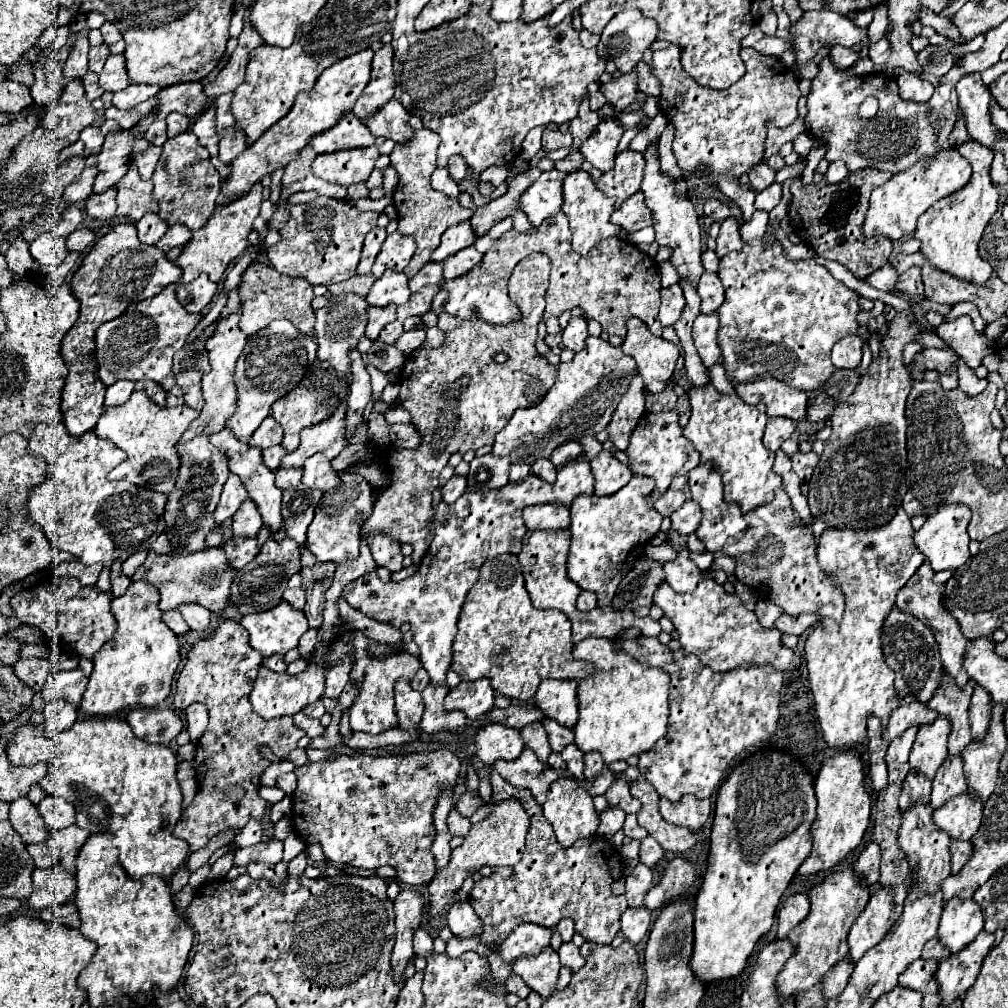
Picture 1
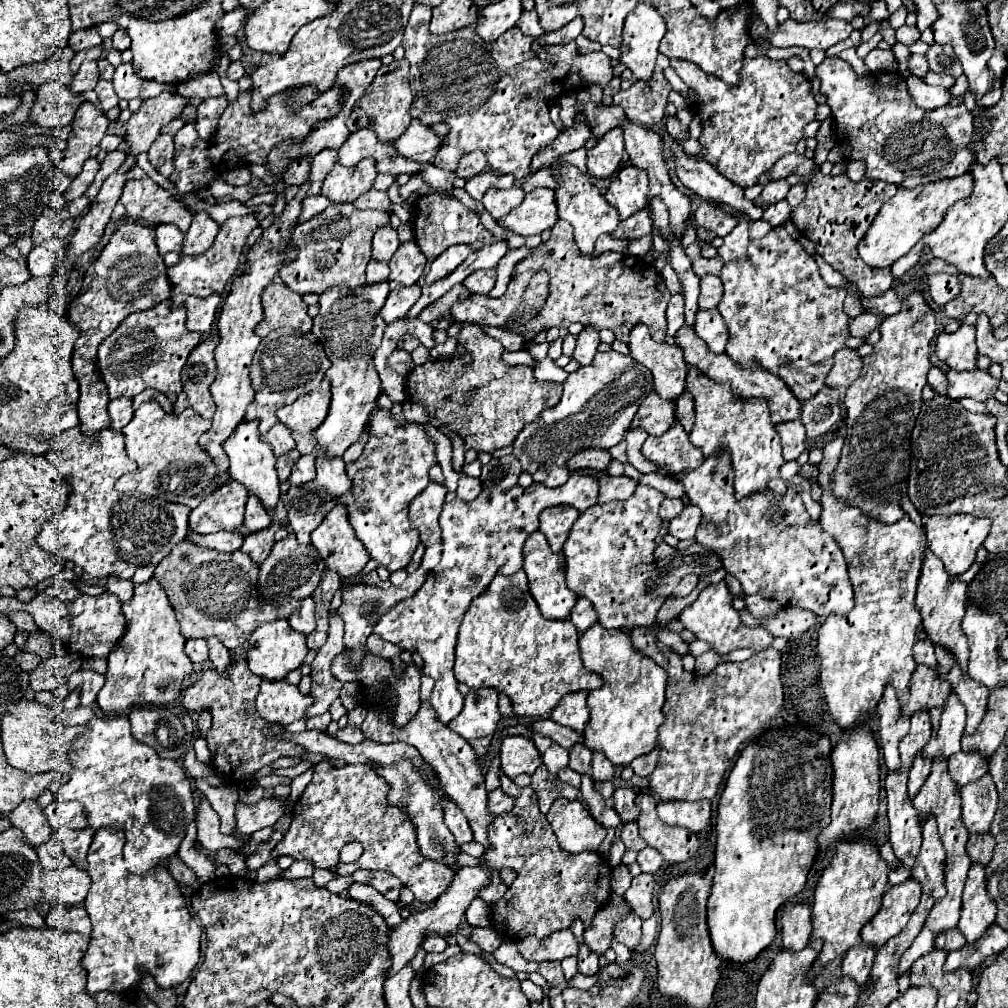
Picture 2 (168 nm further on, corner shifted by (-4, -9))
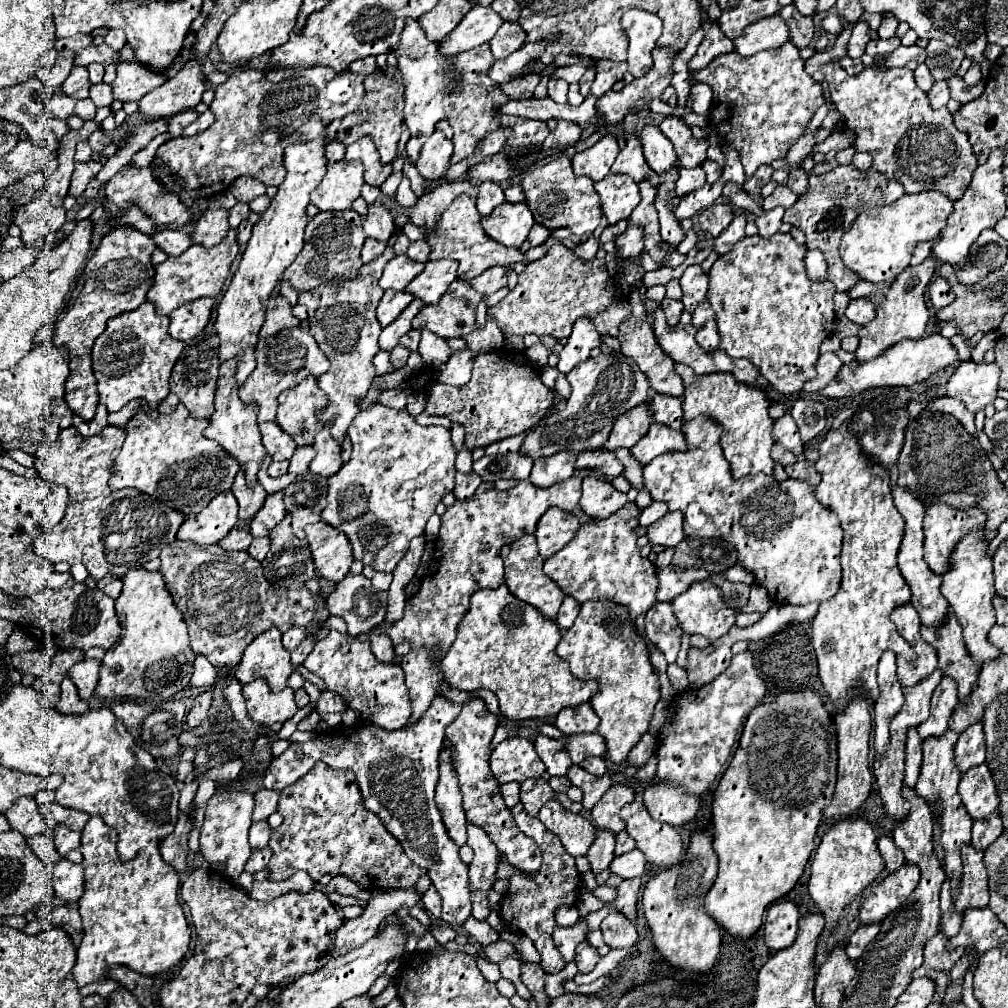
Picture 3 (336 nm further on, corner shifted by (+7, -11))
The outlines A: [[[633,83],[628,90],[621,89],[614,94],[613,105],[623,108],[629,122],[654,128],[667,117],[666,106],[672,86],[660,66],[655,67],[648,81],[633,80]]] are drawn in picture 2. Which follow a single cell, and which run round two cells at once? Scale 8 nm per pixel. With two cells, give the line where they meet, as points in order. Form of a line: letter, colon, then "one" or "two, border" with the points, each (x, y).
A: one

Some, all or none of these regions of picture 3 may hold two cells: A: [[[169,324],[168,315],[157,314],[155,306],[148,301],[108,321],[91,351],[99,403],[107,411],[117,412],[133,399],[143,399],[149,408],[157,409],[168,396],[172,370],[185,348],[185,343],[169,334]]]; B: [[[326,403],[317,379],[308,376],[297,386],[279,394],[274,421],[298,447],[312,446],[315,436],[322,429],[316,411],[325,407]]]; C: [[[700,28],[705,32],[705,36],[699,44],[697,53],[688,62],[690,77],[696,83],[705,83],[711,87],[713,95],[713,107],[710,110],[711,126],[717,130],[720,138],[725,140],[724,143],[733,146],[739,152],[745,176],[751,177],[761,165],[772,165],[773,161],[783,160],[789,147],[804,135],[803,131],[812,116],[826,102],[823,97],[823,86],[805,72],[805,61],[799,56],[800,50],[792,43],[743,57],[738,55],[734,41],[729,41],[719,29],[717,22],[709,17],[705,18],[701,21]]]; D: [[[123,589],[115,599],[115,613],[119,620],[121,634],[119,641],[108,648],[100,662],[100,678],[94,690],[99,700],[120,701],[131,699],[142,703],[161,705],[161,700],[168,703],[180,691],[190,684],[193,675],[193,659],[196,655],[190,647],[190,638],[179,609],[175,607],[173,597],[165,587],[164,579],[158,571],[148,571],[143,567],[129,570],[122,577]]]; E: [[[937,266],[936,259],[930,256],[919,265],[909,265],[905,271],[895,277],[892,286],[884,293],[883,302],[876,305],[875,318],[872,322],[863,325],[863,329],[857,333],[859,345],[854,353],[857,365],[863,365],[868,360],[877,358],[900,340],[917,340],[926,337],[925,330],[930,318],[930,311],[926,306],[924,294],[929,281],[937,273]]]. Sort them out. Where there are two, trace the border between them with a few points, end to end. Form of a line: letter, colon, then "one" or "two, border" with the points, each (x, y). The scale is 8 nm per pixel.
A: one
B: one
C: two, border (735, 51), (721, 53), (704, 67), (690, 71)
D: one
E: one

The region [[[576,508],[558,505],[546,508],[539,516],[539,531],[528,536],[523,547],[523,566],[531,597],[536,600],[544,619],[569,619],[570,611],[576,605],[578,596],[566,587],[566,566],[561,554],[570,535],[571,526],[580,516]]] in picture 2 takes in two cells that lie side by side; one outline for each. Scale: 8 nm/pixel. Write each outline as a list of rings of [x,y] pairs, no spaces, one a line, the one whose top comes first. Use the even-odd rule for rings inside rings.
[[[558,505],[546,508],[540,514],[539,531],[546,536],[552,552],[562,553],[571,526],[576,523],[580,513],[572,506]]]
[[[540,531],[528,536],[523,547],[523,566],[531,597],[536,600],[544,619],[569,619],[570,611],[576,605],[578,596],[566,587],[565,559],[561,553],[552,552],[546,536]]]

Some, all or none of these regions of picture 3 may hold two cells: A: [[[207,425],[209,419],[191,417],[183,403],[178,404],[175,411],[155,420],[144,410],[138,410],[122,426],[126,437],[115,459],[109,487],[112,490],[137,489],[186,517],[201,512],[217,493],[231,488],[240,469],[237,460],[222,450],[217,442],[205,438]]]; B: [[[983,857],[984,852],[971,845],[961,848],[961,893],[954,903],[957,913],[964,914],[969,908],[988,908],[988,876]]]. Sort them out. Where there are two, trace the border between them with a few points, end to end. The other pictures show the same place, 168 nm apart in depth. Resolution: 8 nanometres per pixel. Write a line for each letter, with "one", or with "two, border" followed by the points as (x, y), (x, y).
A: one
B: one

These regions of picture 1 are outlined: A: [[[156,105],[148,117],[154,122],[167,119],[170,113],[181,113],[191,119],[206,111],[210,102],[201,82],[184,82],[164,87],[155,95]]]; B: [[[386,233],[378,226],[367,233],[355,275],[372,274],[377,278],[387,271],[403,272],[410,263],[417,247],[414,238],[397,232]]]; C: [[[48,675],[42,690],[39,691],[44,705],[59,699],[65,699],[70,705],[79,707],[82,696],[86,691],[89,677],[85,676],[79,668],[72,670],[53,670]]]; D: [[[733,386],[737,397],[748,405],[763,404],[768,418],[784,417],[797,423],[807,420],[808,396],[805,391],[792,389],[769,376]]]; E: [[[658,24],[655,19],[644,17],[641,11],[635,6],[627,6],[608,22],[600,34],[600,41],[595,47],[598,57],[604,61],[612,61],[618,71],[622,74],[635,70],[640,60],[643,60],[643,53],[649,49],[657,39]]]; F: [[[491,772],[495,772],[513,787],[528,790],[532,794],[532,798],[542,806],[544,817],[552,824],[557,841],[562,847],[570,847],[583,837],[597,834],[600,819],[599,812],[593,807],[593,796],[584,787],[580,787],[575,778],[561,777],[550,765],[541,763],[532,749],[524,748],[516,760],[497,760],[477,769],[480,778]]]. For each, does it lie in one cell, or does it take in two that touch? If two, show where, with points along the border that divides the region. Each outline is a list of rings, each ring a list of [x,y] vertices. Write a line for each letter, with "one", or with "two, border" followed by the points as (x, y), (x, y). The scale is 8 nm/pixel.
A: one
B: two, border (387, 235), (371, 265), (371, 273)
C: one
D: one
E: one
F: two, border (558, 775), (547, 788), (546, 798), (542, 805)

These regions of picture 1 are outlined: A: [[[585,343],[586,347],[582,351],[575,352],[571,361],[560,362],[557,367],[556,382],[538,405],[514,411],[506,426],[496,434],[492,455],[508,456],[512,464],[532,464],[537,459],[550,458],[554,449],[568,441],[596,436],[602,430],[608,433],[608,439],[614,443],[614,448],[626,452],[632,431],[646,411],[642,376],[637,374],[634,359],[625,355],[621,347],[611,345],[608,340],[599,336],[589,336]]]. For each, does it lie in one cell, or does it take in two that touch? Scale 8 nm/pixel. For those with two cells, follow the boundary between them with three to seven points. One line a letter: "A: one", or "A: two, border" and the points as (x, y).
A: two, border (636, 374), (630, 379), (626, 391), (618, 401), (609, 421), (604, 427), (605, 429)

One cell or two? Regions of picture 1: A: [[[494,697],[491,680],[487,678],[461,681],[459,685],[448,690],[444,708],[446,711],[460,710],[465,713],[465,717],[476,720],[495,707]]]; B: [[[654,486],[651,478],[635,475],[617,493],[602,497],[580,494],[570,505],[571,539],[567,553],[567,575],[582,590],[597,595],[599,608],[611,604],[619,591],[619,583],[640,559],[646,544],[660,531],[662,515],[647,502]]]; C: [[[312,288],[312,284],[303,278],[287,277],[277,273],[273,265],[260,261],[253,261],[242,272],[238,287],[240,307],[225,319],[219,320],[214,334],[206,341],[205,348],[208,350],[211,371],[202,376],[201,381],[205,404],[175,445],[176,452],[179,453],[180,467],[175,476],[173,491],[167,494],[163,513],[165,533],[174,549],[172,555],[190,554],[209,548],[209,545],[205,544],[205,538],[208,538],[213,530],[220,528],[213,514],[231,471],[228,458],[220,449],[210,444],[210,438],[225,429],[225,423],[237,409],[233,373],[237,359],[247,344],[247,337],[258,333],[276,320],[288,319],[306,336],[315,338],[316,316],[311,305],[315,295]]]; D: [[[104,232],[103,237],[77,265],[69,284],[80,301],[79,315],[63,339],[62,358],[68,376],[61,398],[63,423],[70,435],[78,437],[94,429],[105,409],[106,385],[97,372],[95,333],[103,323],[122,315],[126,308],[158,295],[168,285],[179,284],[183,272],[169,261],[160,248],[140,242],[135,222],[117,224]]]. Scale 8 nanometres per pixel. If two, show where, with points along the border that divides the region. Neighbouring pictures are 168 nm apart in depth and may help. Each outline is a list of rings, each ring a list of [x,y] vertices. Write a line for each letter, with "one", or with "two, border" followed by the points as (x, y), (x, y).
A: one
B: one
C: two, border (239, 307), (237, 326), (246, 337)
D: one

